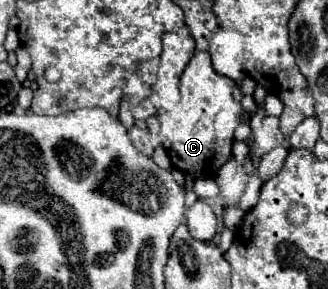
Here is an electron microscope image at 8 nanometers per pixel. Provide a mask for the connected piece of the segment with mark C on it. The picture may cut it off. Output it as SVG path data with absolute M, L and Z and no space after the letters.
M196 51L192 55L192 59L188 61L188 65L184 67L184 71L180 75L180 83L178 83L180 99L178 99L178 103L172 109L158 109L158 113L156 113L156 119L160 121L160 143L168 151L168 157L172 159L176 169L190 173L196 179L202 177L202 175L214 177L216 175L214 167L218 167L222 161L226 161L230 157L232 133L240 123L238 115L242 111L240 101L236 101L234 95L232 95L232 87L234 87L232 79L222 77L212 69L208 51Z

